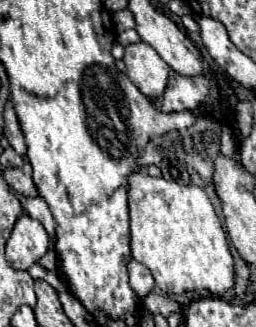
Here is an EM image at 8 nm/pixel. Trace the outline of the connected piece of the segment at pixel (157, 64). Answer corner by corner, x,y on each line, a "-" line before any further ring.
143,41
127,45
123,61
127,65
127,77
147,99
157,99
163,95
169,81
169,67
153,47

